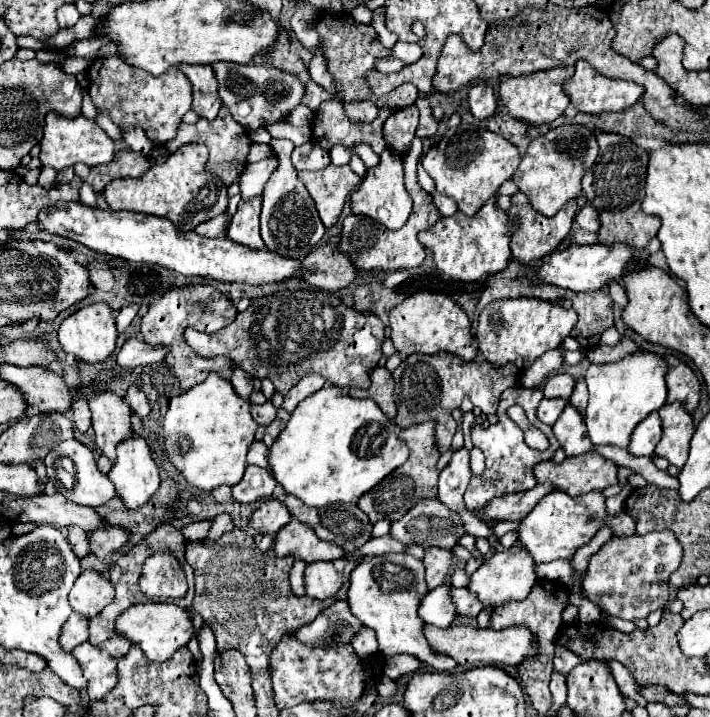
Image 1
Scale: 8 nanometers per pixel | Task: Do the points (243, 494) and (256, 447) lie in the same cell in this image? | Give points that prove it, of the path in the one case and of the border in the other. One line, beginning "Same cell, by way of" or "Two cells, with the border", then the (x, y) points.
Two cells, with the border (247, 465), (263, 467), (264, 469), (267, 469), (271, 474), (273, 474)

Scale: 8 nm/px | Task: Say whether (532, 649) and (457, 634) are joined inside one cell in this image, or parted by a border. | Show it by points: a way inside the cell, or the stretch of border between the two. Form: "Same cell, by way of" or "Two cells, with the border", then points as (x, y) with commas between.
Same cell, by way of (462, 641)

